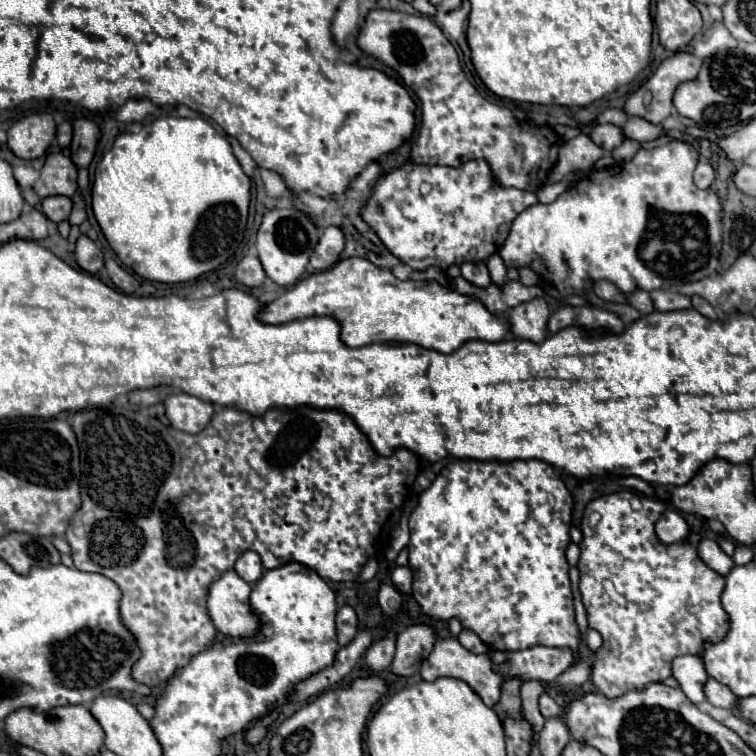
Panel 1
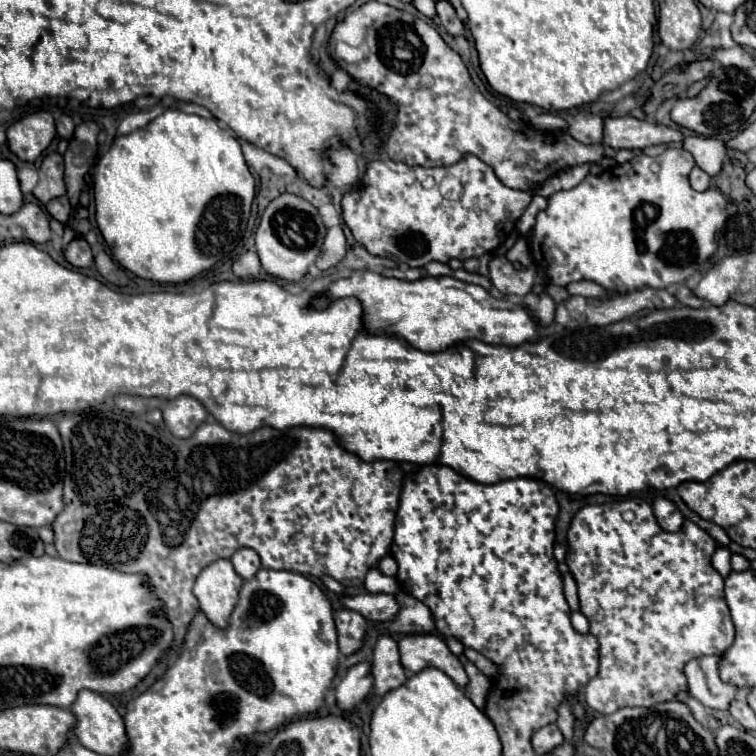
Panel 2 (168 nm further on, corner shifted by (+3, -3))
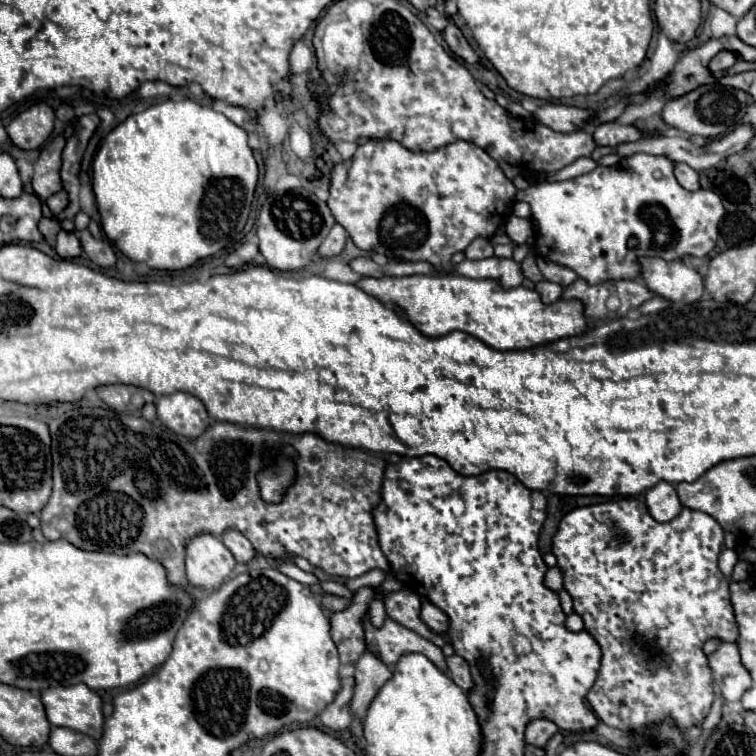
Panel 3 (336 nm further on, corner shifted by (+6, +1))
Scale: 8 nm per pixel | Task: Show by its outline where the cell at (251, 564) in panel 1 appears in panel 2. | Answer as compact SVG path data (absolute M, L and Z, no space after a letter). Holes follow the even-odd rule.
M240 547L234 551L234 555L230 557L236 573L242 577L242 579L250 579L254 577L254 573L260 569L260 557L254 549L250 547Z

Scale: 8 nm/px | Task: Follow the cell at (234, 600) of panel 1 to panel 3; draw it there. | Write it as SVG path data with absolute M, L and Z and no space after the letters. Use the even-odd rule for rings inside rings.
M203 533L189 541L187 545L187 579L193 589L201 593L211 593L233 573L237 561L231 551L221 543L221 539Z

